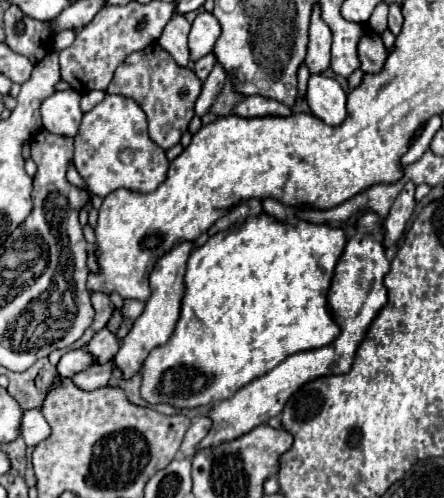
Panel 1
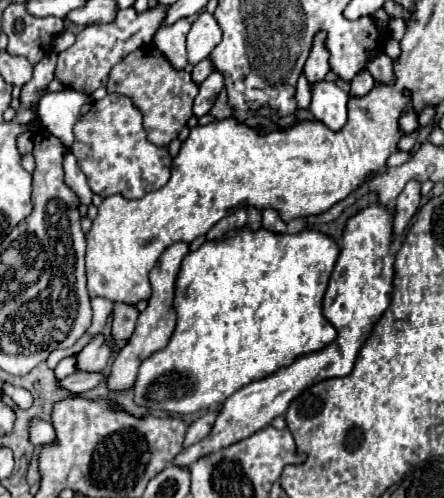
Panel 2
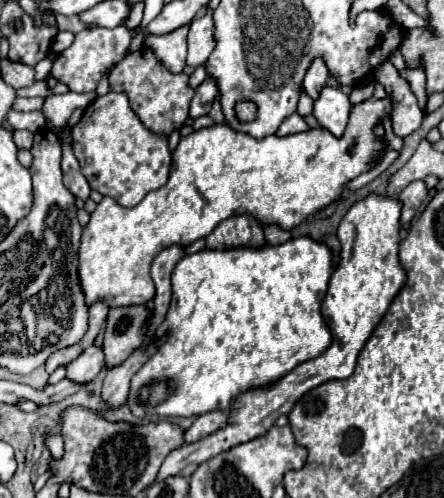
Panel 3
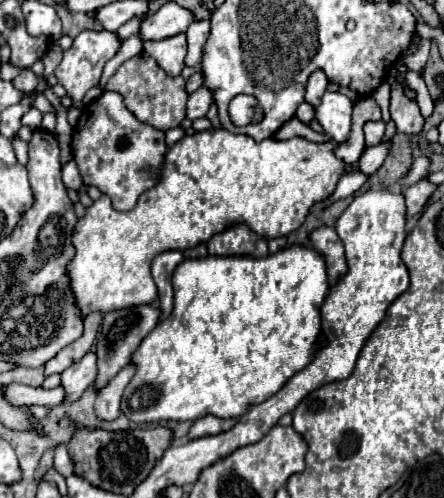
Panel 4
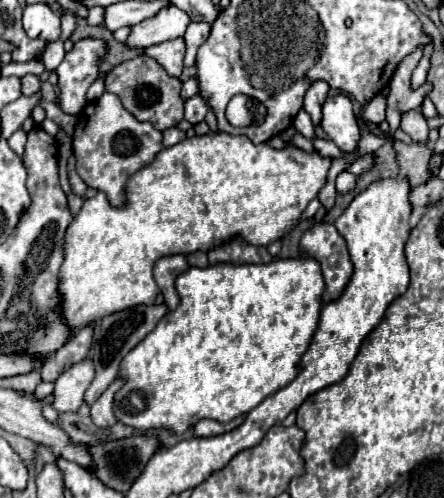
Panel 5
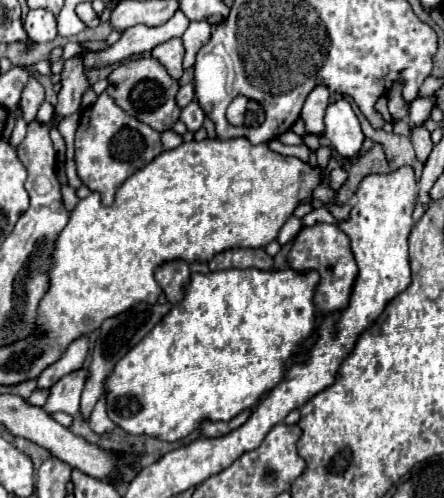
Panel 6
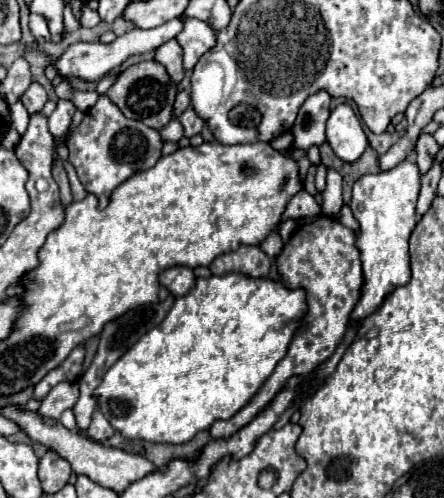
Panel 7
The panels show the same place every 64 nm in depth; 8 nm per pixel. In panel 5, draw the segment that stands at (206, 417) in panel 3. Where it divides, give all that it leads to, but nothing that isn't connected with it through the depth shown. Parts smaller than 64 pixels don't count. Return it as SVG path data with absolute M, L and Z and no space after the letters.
M238 416L238 418L234 418L234 420L226 422L226 424L210 420L210 418L204 418L194 426L194 434L196 436L218 436L218 434L224 434L224 432L230 432L230 430L238 428L242 422L244 422L244 416Z

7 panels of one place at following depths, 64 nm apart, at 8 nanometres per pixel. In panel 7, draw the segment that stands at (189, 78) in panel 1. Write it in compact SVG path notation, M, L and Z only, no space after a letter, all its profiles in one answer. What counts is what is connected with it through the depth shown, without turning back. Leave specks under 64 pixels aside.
M156 60L140 62L140 64L126 68L120 74L118 82L106 94L122 110L122 114L126 118L140 120L154 130L160 130L162 126L166 126L172 120L172 104L174 104L174 96L176 96L176 84L170 80L166 68Z

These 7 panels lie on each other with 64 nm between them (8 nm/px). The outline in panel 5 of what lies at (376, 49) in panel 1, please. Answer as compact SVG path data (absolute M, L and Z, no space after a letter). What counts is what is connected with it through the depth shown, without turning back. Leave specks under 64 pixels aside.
M410 110L402 116L402 124L400 128L418 144L428 144L428 124L426 124L426 118L422 116L422 112L416 112L416 110Z

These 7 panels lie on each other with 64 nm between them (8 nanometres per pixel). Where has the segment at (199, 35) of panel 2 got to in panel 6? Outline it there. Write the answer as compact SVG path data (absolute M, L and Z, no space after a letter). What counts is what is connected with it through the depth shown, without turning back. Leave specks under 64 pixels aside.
M190 22L188 30L182 34L182 42L186 48L186 56L184 56L184 68L194 66L194 58L198 54L198 50L208 44L208 40L212 38L212 26L208 22Z

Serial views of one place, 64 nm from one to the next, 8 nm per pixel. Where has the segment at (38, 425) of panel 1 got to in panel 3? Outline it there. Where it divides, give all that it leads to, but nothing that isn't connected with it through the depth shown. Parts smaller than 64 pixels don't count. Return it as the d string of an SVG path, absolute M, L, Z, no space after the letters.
M50 436L48 438L48 448L50 448L50 452L56 460L60 460L64 456L64 440L60 436Z

